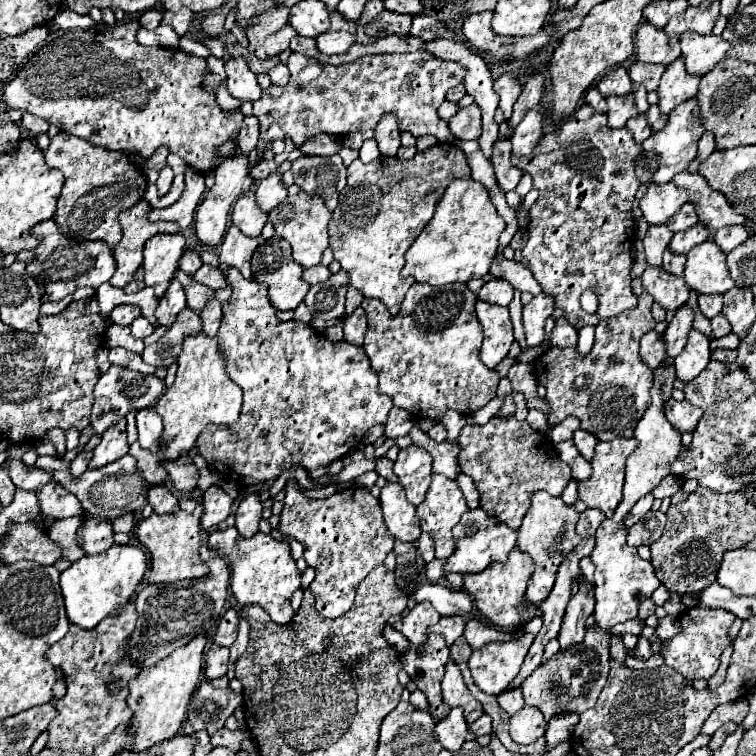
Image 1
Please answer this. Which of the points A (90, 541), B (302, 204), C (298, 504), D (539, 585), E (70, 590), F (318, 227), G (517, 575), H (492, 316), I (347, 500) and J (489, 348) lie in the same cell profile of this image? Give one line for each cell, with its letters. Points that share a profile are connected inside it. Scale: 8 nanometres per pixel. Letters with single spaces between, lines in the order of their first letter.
A
B F
C I
D
E
G
H J

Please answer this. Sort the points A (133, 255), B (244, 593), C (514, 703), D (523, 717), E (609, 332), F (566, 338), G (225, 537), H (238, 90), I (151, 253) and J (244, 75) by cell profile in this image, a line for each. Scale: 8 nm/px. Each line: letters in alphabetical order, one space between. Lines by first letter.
A
B G
C
D
E
F
H J
I

